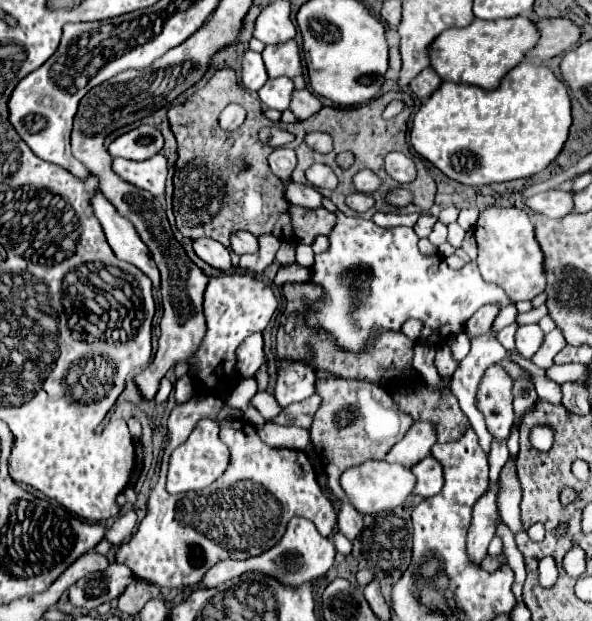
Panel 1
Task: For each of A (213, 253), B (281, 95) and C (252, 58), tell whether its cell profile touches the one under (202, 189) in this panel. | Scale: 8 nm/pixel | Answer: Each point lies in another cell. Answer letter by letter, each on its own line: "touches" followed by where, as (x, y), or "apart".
A: touches (214, 239)
B: touches (259, 99)
C: touches (243, 87)

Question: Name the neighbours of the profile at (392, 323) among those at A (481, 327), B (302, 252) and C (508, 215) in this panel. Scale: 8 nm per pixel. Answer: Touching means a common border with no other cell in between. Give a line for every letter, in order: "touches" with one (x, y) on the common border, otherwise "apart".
A: touches (477, 310)
B: touches (313, 261)
C: touches (492, 282)

